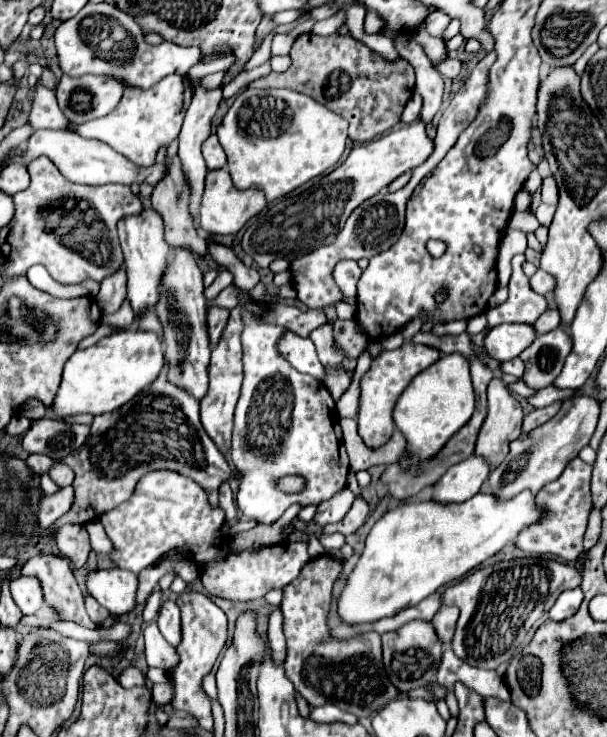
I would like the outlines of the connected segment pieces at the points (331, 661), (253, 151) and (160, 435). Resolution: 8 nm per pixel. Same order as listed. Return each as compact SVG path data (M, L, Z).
M322 555L322 557L312 559L300 571L298 579L292 581L288 587L284 587L284 601L280 605L280 609L284 613L284 635L288 641L288 659L286 659L284 669L286 669L288 679L294 685L294 689L312 707L334 703L342 711L354 713L358 719L360 717L372 717L372 715L376 715L376 711L386 707L386 703L396 699L400 695L400 691L396 691L396 687L386 677L386 671L382 665L382 653L380 653L380 635L358 635L358 637L348 639L348 641L338 641L338 639L330 637L326 617L328 617L328 609L330 609L332 585L336 581L336 577L340 575L340 571L342 571L340 561L336 561L328 555Z
M246 89L234 99L226 117L218 125L216 135L226 153L227 168L234 185L238 189L256 187L266 193L268 201L274 201L336 167L344 153L348 121L334 111L328 111L328 107L320 105L312 97L292 89Z
M162 369L156 381L140 391L136 399L120 407L120 411L110 411L94 417L86 445L64 459L76 475L72 483L72 509L46 531L54 537L64 523L84 525L98 519L104 515L104 511L112 511L124 503L124 499L134 493L134 487L142 475L158 469L176 471L200 483L200 487L208 491L208 501L212 507L218 507L218 487L220 483L232 479L232 469L212 439L206 435L198 411L198 401L180 387L172 385L166 379L166 369Z

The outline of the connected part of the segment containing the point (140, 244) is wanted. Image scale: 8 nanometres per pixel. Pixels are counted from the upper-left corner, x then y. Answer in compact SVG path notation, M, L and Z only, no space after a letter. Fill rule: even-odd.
M144 207L140 215L126 215L118 223L118 237L124 251L126 271L128 271L128 299L132 303L132 309L136 313L154 307L158 301L158 287L166 271L168 263L168 243L164 241L164 227L158 211L152 211L152 207Z

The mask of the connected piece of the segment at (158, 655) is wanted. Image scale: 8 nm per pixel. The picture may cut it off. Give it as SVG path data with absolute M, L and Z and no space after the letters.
M150 623L143 634L147 640L147 653L145 653L147 665L170 671L178 663L176 649L168 645L168 641L160 635L156 623Z

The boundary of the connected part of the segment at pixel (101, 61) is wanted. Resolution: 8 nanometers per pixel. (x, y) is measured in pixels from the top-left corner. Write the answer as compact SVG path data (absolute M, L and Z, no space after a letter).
M86 3L72 19L58 25L54 39L56 39L56 51L58 51L58 65L60 65L62 73L66 73L70 77L80 77L86 73L114 75L114 77L120 77L128 87L140 87L140 89L152 87L154 83L158 83L160 79L164 79L170 73L186 75L192 65L200 63L204 59L204 55L198 47L180 47L170 41L164 41L160 45L148 45L142 37L138 23L128 13L120 11L116 5L110 5L110 3Z

